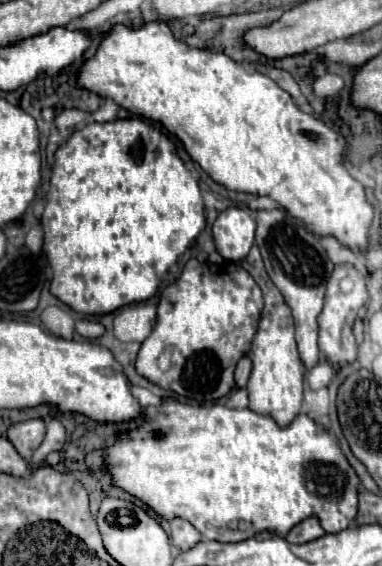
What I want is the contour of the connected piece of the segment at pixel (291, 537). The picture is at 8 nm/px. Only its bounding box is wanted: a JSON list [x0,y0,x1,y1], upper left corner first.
[287,518,325,544]

